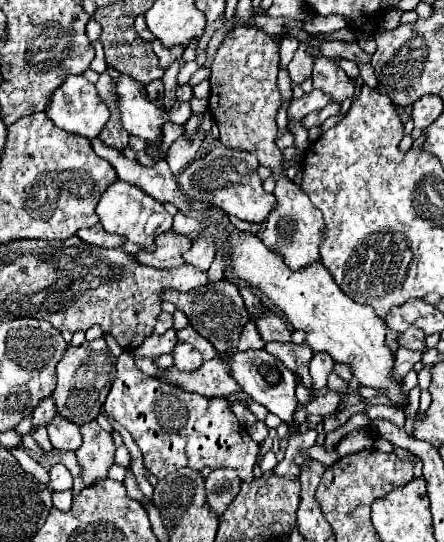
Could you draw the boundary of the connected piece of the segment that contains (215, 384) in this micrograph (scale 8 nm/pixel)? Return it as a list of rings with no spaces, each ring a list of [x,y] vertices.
[[[214,357],[202,365],[202,369],[194,371],[194,375],[186,375],[182,371],[174,371],[174,367],[166,369],[162,375],[170,385],[178,385],[186,391],[200,393],[204,397],[228,397],[232,393],[240,393],[240,385],[230,375],[230,367],[222,363],[220,357]]]

